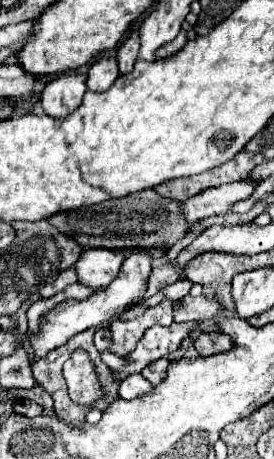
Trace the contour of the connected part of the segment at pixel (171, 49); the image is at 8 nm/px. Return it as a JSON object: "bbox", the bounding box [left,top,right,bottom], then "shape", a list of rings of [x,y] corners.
{"bbox":[156,30,188,58],"shape":[[[182,30],[174,42],[162,46],[162,50],[156,52],[156,58],[170,58],[170,56],[178,54],[186,46],[186,42],[188,42],[188,34],[186,34],[186,30]]]}

